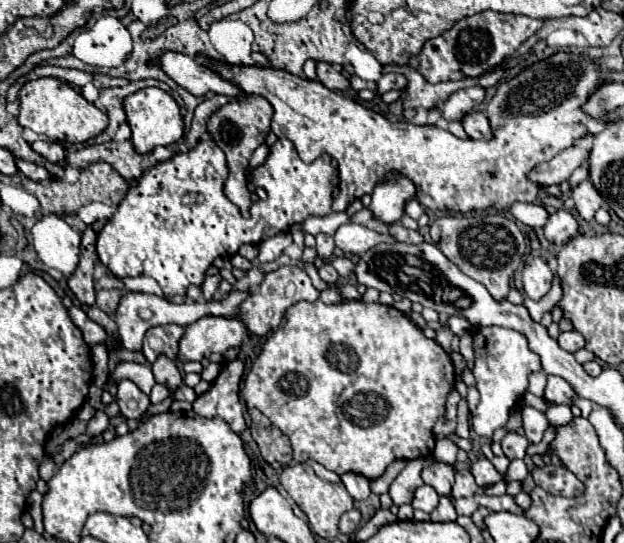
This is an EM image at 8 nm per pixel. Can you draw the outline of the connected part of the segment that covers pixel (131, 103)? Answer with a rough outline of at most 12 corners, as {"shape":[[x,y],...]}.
{"shape":[[160,88],[124,100],[138,152],[182,138],[178,102]]}

